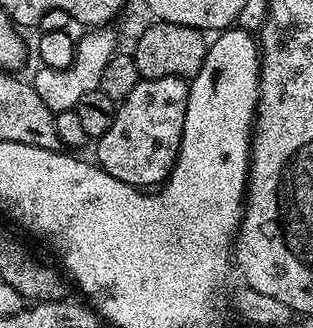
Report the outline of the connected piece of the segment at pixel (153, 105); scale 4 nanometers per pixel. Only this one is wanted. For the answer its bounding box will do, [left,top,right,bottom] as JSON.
[94,76,189,186]

